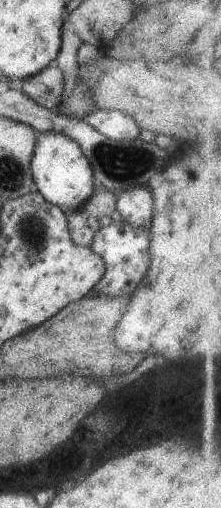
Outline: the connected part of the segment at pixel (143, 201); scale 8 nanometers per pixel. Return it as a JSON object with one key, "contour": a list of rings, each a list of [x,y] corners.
{"contour":[[[133,186],[117,193],[116,209],[123,221],[133,227],[149,227],[153,215],[153,199],[147,186]]]}

